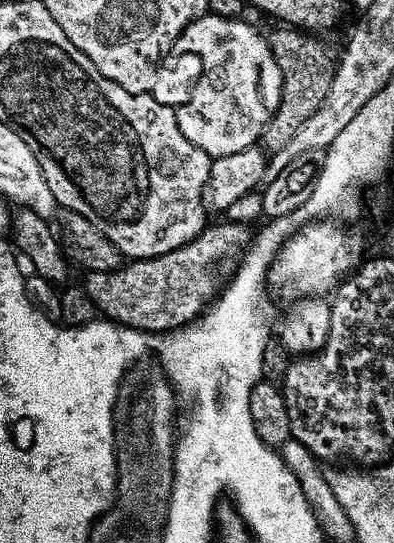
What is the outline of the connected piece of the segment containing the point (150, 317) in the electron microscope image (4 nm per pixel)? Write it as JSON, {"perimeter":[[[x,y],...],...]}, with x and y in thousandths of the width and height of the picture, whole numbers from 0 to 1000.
{"perimeter":[[[609,407],[530,413],[492,444],[442,462],[421,462],[421,470],[358,481],[335,477],[277,503],[223,503],[208,527],[246,571],[297,599],[381,613],[459,606],[485,599],[541,560],[563,525],[558,488],[596,483],[642,431],[642,424],[629,424]]]}

